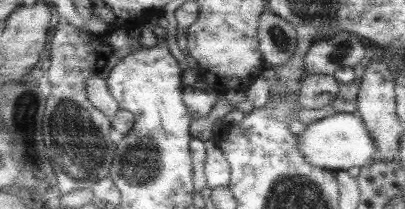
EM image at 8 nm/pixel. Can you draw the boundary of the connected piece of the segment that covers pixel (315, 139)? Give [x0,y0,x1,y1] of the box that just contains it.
[297,113,377,171]

